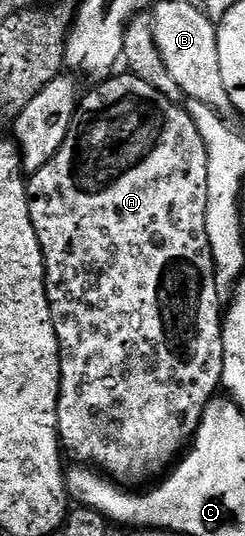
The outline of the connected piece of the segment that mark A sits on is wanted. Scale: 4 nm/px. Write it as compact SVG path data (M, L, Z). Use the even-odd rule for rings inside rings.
M121 74L98 83L94 87L96 90L88 94L86 91L82 95L65 136L65 144L61 144L53 161L30 175L27 203L43 253L47 299L59 341L59 440L62 449L68 455L71 453L76 463L101 468L106 477L124 488L143 488L150 483L147 482L150 478L158 479L184 453L185 447L195 437L205 408L220 389L223 380L223 314L214 283L214 262L205 228L206 177L209 176L206 144L202 142L197 125L179 102L171 102L135 74Z

